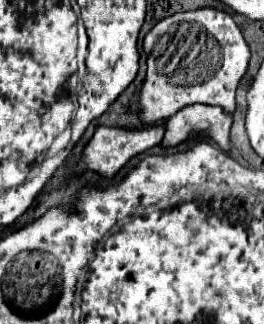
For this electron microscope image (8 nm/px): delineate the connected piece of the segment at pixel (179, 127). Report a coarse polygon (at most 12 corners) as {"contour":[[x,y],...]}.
{"contour":[[191,104],[167,120],[163,146],[203,132],[229,150],[233,116]]}

